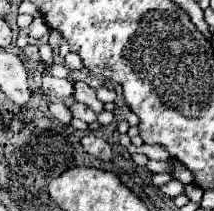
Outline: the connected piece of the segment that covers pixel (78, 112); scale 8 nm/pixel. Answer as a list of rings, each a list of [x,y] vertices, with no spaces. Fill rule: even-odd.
[[[74,102],[74,104],[70,106],[70,112],[72,112],[74,118],[80,118],[80,120],[84,120],[84,122],[88,122],[88,124],[92,124],[92,122],[96,120],[96,114],[94,114],[86,104],[80,104],[80,102]]]

